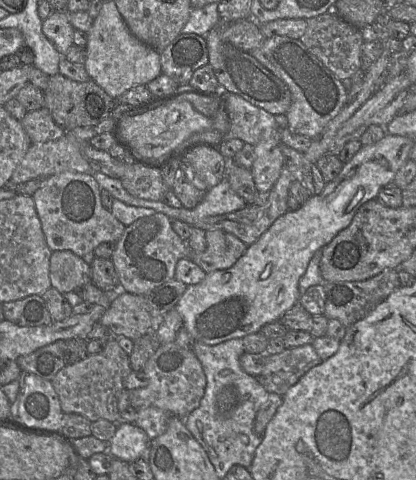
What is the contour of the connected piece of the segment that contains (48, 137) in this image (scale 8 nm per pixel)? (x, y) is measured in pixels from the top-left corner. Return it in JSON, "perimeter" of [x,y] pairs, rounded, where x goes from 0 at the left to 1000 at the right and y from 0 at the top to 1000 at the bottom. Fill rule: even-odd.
{"perimeter":[[[111,223],[65,233],[48,254],[77,298],[137,292],[161,275],[130,252]]]}

